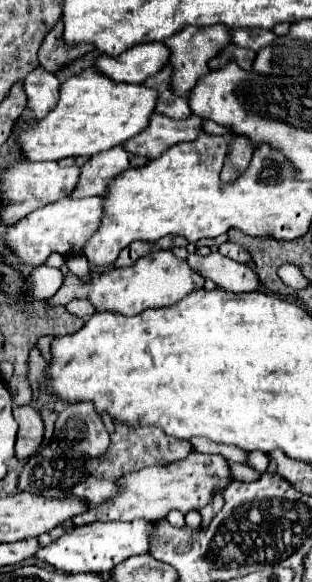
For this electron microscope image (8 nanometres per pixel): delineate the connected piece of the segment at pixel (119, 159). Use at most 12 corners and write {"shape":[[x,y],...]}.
{"shape":[[121,145],[93,155],[71,199],[103,195],[107,183],[147,159]]}

